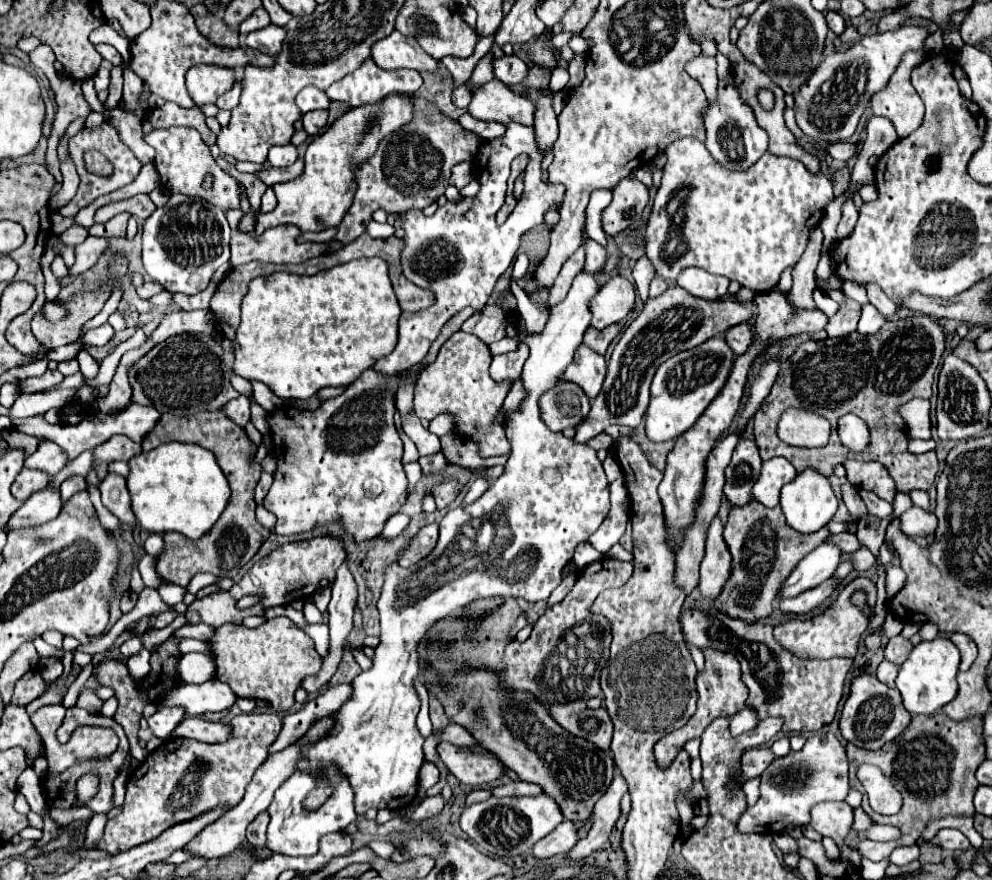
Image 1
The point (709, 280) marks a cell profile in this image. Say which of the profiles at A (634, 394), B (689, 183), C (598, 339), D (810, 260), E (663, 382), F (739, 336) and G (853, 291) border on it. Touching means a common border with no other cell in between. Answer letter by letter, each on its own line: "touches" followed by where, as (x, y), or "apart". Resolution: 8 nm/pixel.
A: touches (696, 295)
B: touches (704, 270)
C: apart
D: apart
E: apart
F: apart
G: apart

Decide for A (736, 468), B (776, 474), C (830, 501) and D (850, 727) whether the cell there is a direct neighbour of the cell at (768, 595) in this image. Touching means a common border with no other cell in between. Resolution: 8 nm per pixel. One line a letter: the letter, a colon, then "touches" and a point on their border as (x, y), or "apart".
A: touches (742, 506)
B: touches (764, 505)
C: touches (795, 530)
D: apart

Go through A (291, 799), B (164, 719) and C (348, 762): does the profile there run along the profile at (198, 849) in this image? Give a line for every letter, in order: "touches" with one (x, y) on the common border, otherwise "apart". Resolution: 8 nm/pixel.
A: touches (278, 787)
B: apart
C: touches (297, 758)

